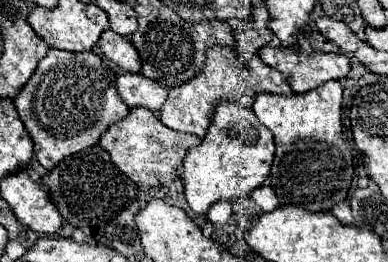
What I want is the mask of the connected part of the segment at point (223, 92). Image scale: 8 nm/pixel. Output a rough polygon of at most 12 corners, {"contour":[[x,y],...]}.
{"contour":[[208,49],[196,79],[170,89],[158,119],[202,139],[220,101],[294,95],[258,57]]}

